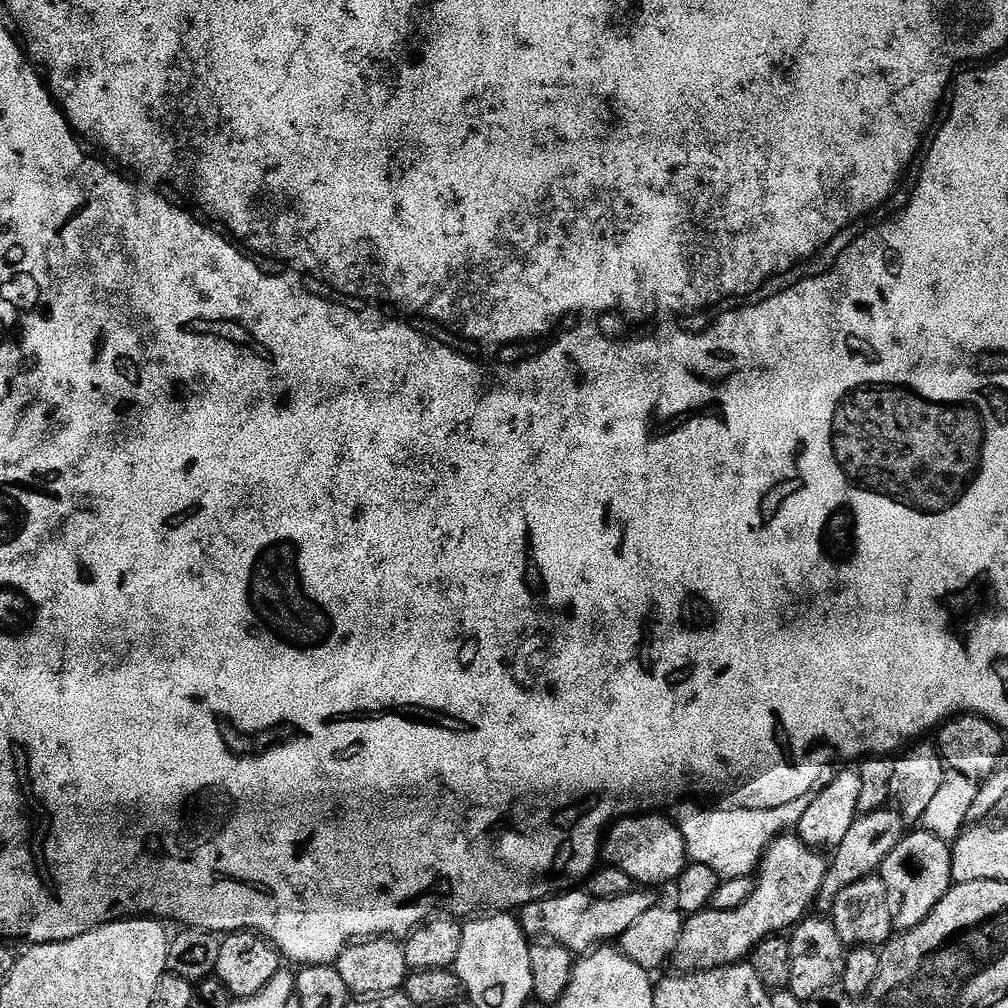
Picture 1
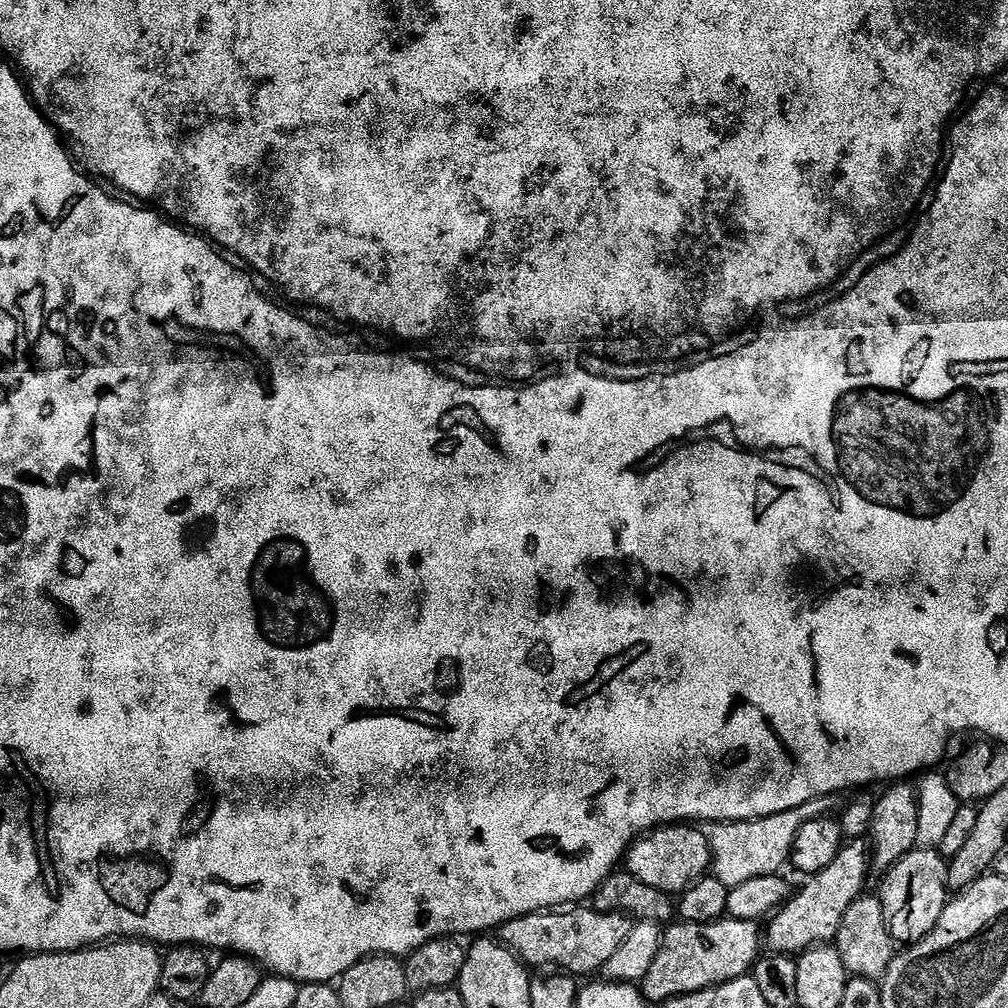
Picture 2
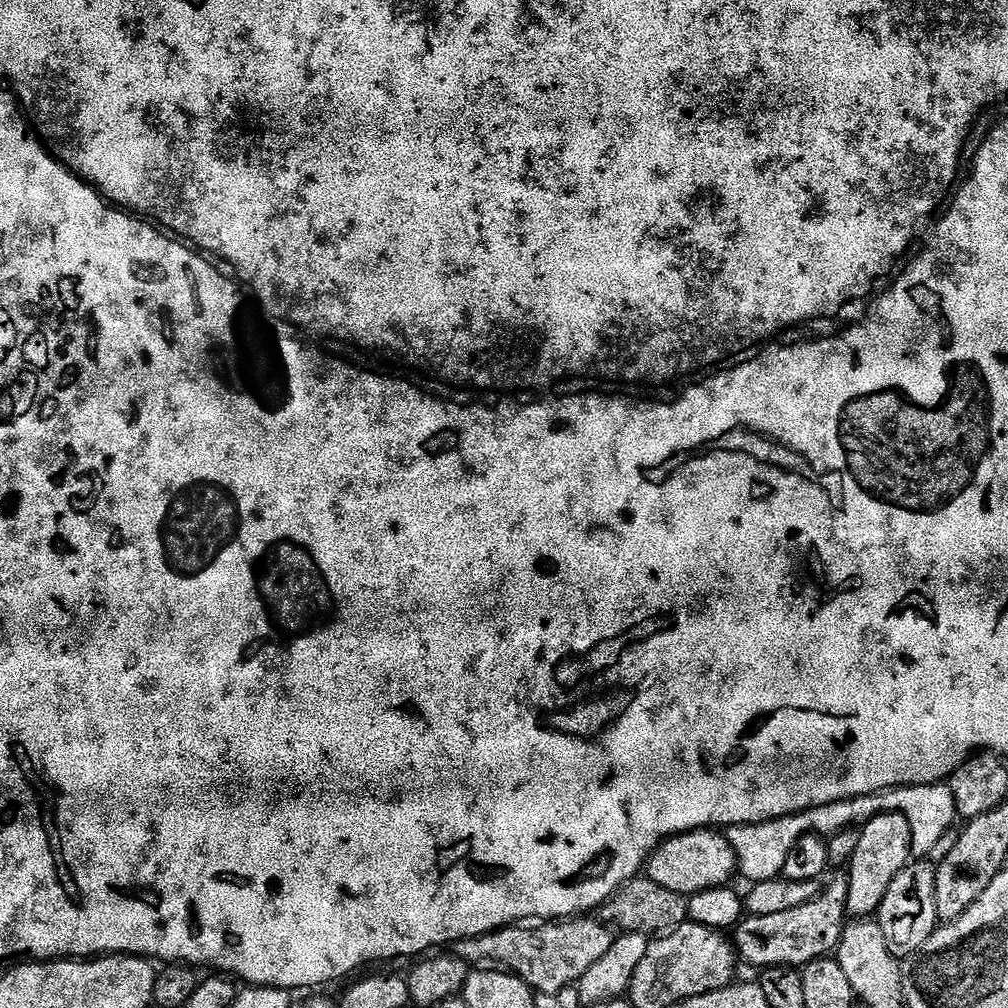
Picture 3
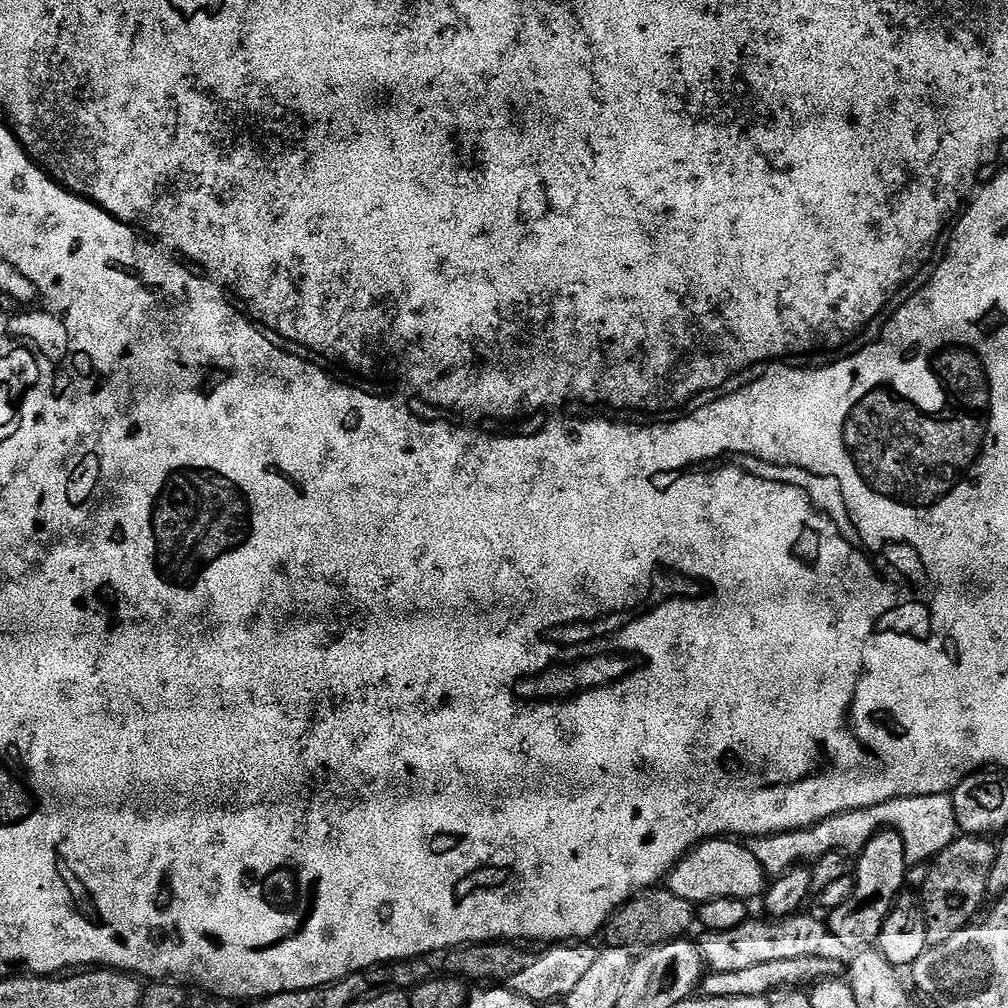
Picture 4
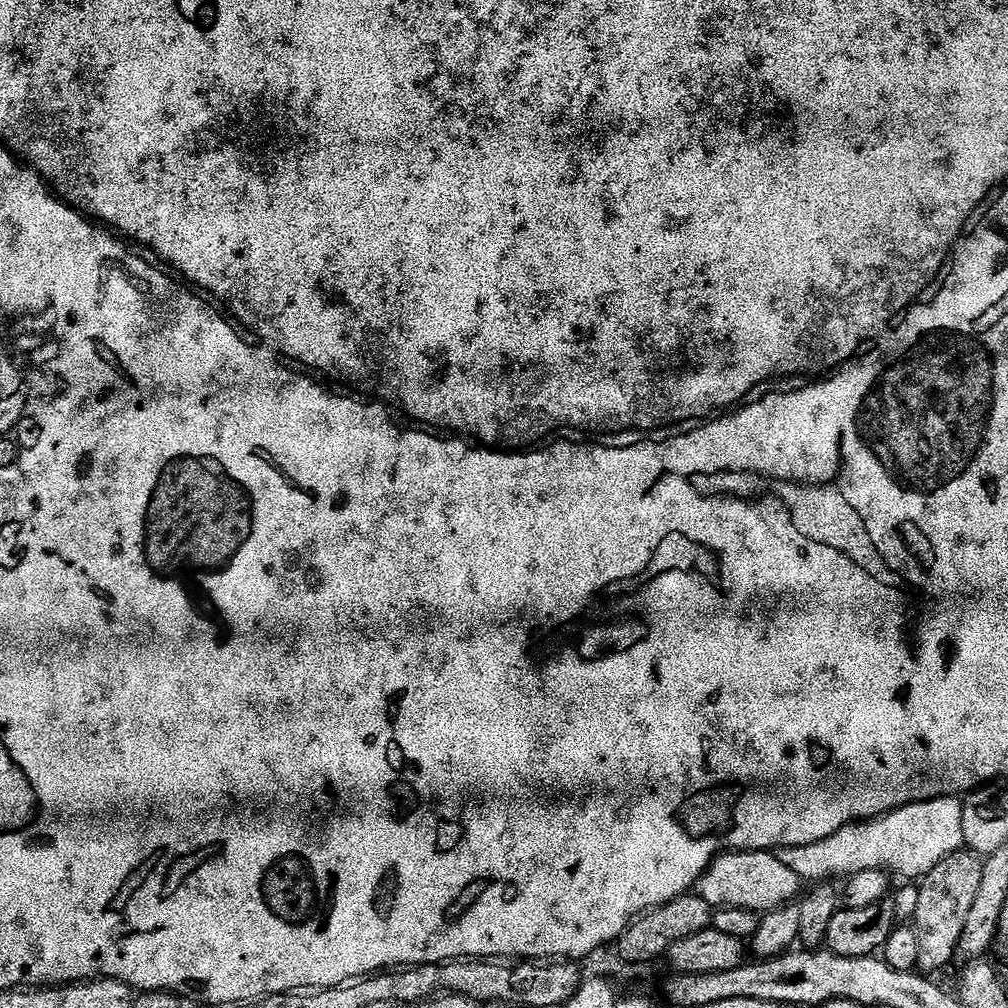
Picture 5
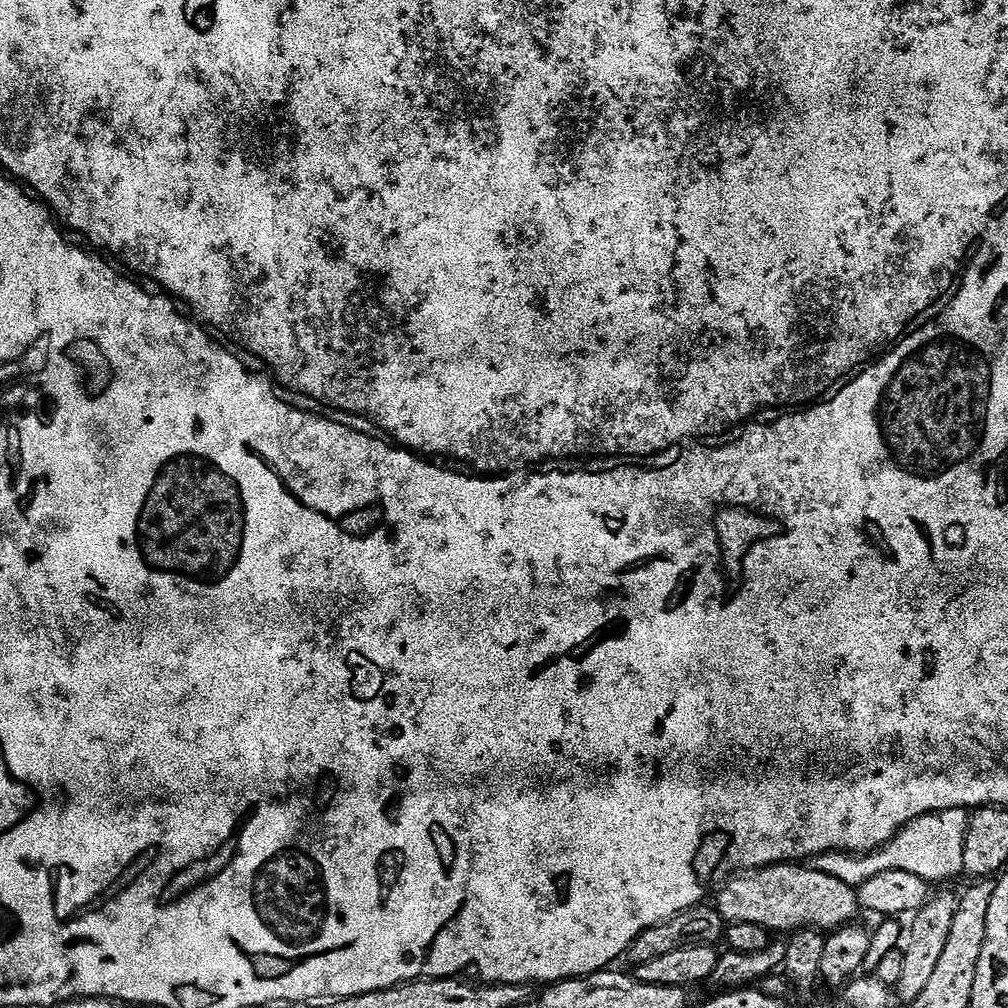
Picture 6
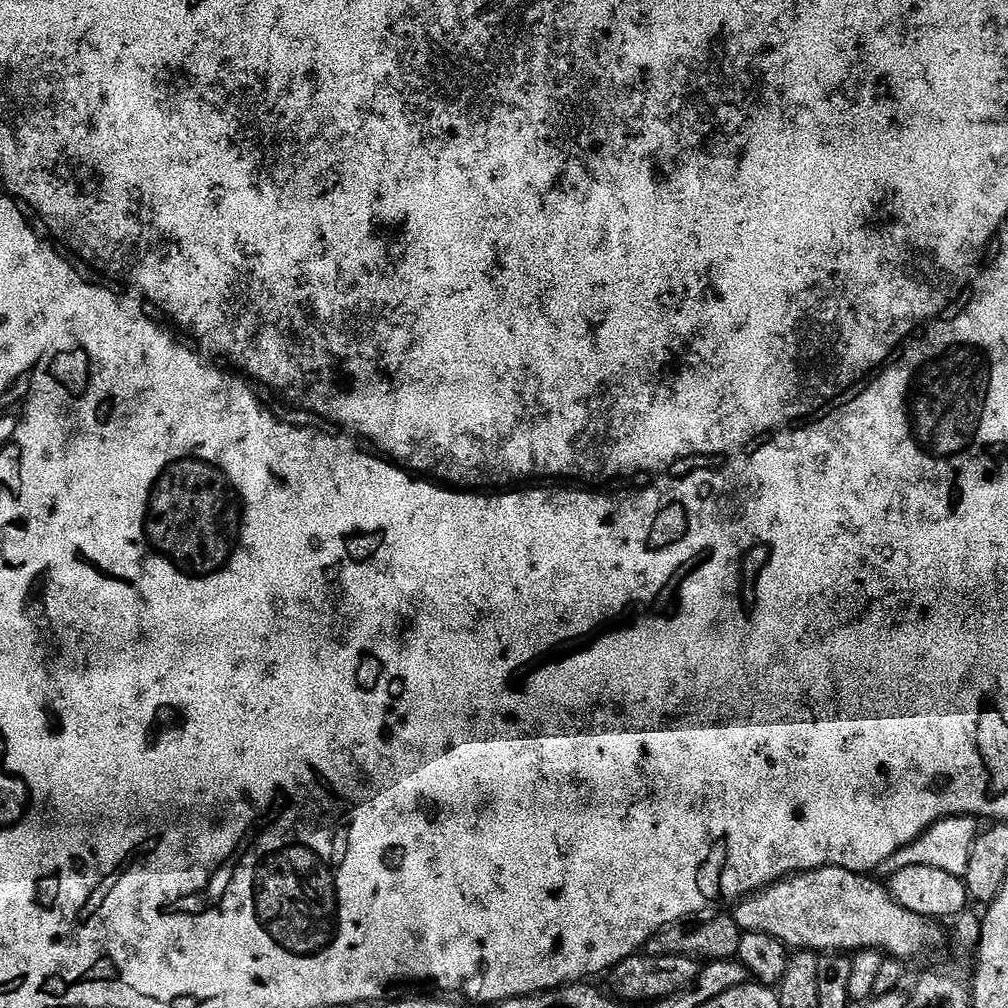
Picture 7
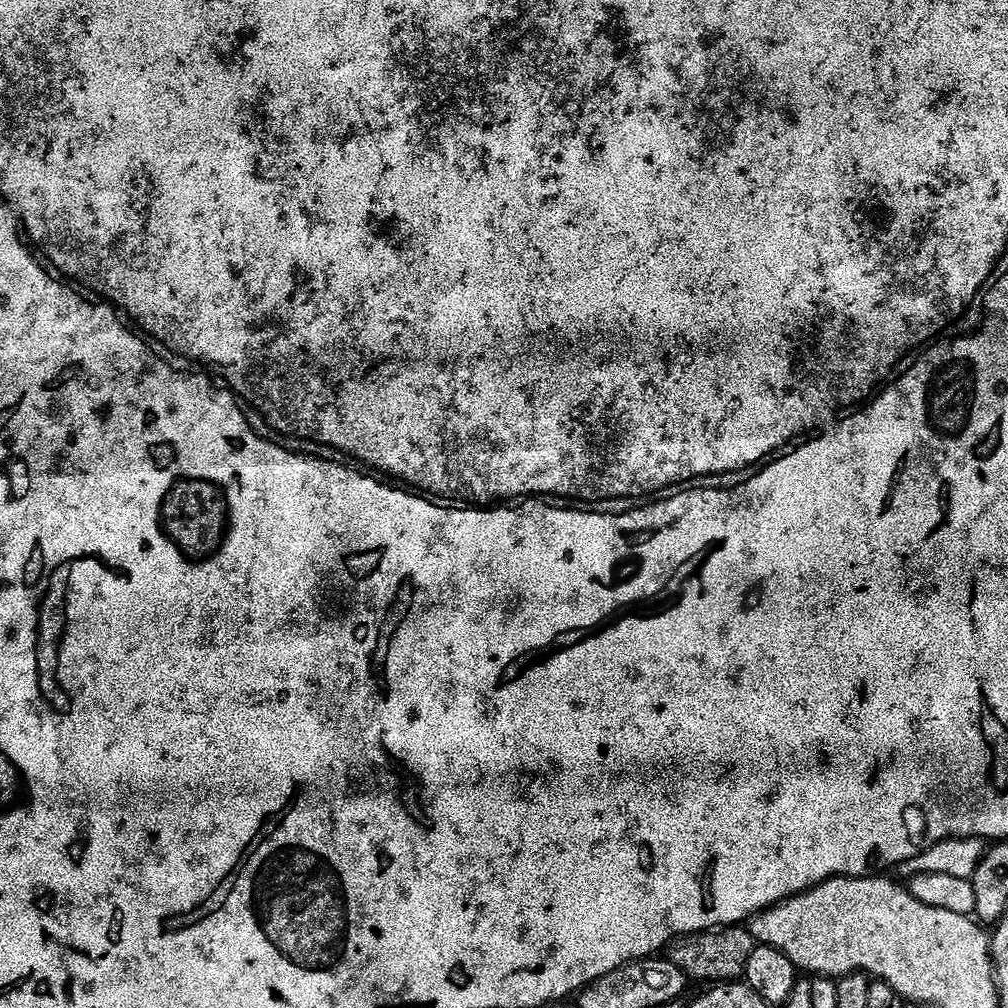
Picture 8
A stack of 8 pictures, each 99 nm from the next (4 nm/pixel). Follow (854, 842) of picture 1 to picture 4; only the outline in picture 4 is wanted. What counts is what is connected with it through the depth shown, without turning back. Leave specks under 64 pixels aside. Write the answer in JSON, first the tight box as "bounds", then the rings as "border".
{"bounds":[698,914,830,974],"border":[[[797,914],[787,916],[785,920],[749,918],[742,926],[734,930],[701,931],[698,937],[700,953],[704,955],[705,965],[713,972],[730,974],[737,970],[747,970],[754,966],[763,966],[766,962],[783,962],[786,958],[810,958],[825,951],[830,933],[828,925],[816,916]]]}

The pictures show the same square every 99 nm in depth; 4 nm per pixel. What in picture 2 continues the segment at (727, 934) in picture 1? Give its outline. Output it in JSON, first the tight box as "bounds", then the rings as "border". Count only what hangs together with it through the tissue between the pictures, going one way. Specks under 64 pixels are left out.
{"bounds":[642,918,762,1006],"border":[[[725,918],[713,924],[676,922],[665,927],[663,933],[658,958],[654,958],[642,981],[644,997],[656,1006],[749,975],[762,955],[762,928],[754,920]]]}

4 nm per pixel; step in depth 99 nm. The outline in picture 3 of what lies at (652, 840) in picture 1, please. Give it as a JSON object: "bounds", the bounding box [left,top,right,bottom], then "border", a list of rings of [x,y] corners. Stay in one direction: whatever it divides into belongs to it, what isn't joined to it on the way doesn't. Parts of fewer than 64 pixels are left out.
{"bounds":[646,828,736,898],"border":[[[707,828],[671,836],[655,848],[646,865],[647,879],[658,882],[658,886],[666,886],[666,890],[674,890],[685,898],[702,890],[723,888],[731,881],[728,879],[736,875],[736,855],[727,835],[723,831]]]}

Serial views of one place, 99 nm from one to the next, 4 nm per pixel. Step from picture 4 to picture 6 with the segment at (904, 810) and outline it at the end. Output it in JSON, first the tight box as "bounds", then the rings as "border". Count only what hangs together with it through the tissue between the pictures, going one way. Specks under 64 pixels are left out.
{"bounds":[815,808,970,889],"border":[[[951,808],[941,812],[931,812],[917,820],[911,820],[894,839],[867,854],[845,854],[843,852],[824,852],[815,857],[815,871],[830,874],[838,882],[846,882],[850,887],[859,889],[872,878],[886,871],[906,871],[918,878],[934,880],[952,880],[964,872],[964,847],[968,833],[970,812],[967,808]]]}

